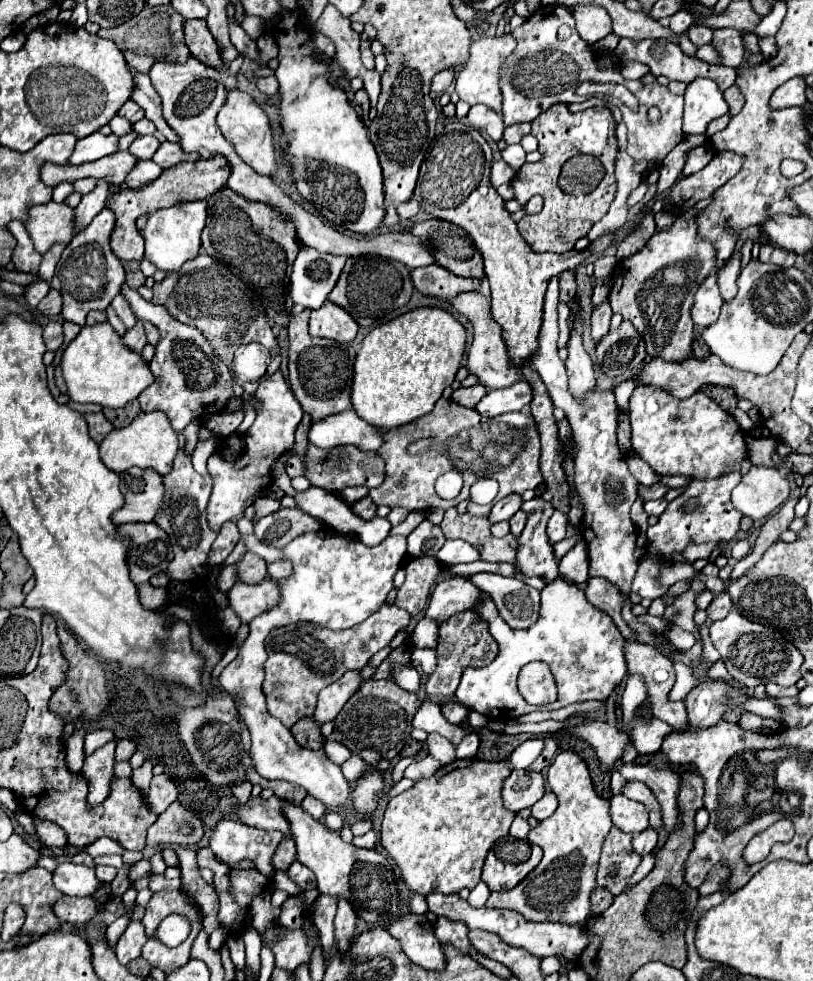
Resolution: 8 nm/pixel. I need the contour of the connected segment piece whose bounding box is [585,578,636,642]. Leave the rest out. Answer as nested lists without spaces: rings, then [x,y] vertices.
[[[589,578],[585,596],[595,608],[607,610],[607,614],[611,616],[611,620],[625,639],[636,642],[635,632],[621,618],[621,608],[623,608],[625,596],[611,582],[605,582],[603,578]]]

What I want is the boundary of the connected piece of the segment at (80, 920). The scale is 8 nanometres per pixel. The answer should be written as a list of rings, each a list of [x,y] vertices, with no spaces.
[[[63,896],[55,906],[53,906],[57,918],[65,924],[71,926],[85,926],[95,914],[95,900],[93,898],[73,898],[73,896]]]

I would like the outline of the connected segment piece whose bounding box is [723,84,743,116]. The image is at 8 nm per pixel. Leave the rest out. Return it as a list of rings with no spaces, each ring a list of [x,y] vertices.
[[[733,84],[729,90],[723,92],[723,96],[725,96],[727,104],[729,104],[729,114],[735,116],[735,114],[741,110],[741,98],[743,98],[743,94],[741,94],[739,88]]]

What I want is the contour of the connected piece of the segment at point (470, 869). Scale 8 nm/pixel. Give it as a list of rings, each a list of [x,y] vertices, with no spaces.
[[[455,760],[431,778],[419,780],[409,790],[391,798],[383,816],[381,846],[399,866],[409,890],[425,896],[437,890],[453,894],[477,886],[489,848],[509,834],[515,818],[511,810],[503,808],[501,800],[503,780],[509,774],[509,760]]]

